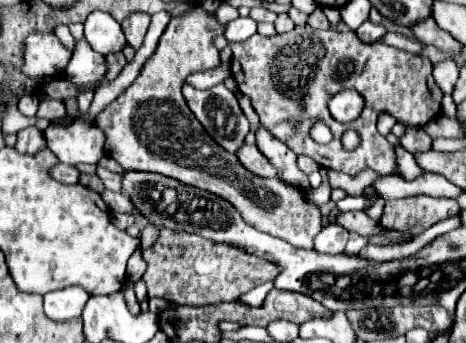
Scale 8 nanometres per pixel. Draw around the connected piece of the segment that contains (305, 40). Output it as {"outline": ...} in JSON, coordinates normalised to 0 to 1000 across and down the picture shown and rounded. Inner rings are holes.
{"outline":[[[655,73],[594,108],[547,96],[521,125],[496,125],[496,149],[496,219],[509,236],[513,265],[539,289],[560,364],[637,452],[663,452],[689,487],[736,499],[745,510],[766,510],[783,487],[796,487],[813,510],[848,504],[843,423],[809,382],[809,347],[818,329],[835,329],[861,359],[888,370],[908,370],[946,329],[951,271],[942,259],[921,265],[921,172],[818,125],[779,125],[758,90],[680,90]],[[586,190],[650,190],[650,207],[637,230],[624,230],[603,254],[586,219]],[[732,259],[762,259],[783,289],[779,335],[753,359],[775,394],[775,423],[758,440],[740,440],[727,411],[732,388],[745,382],[749,364],[719,353],[702,318],[706,283]],[[676,353],[693,353],[710,376],[719,399],[710,417],[689,423],[667,405],[663,382]]]}

